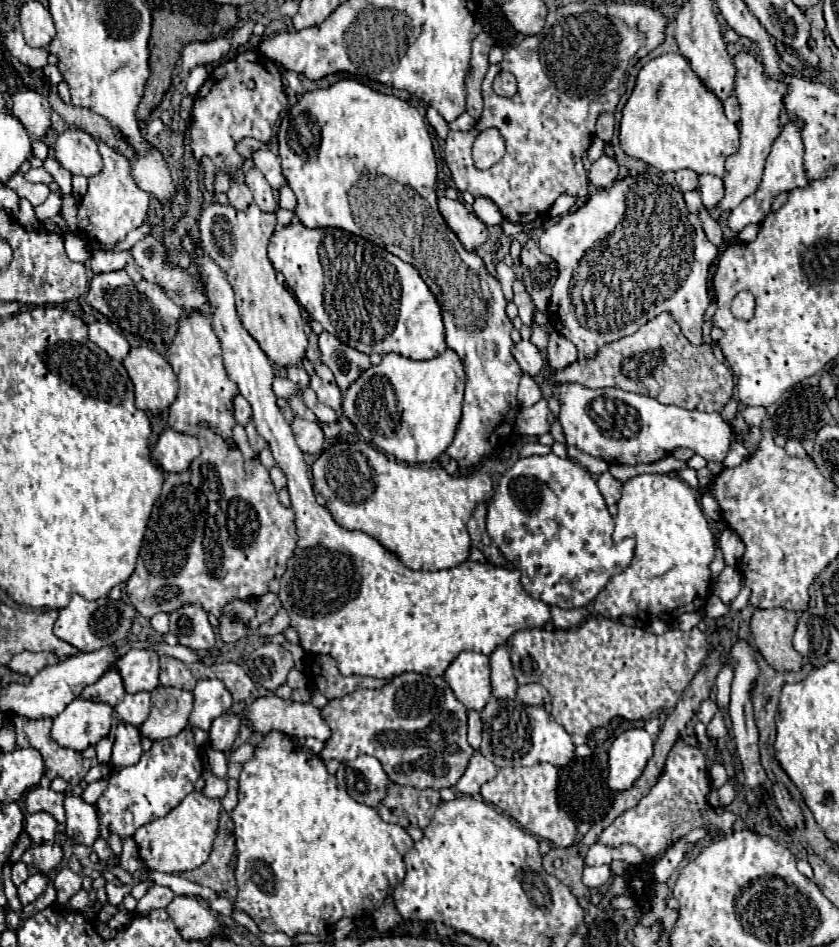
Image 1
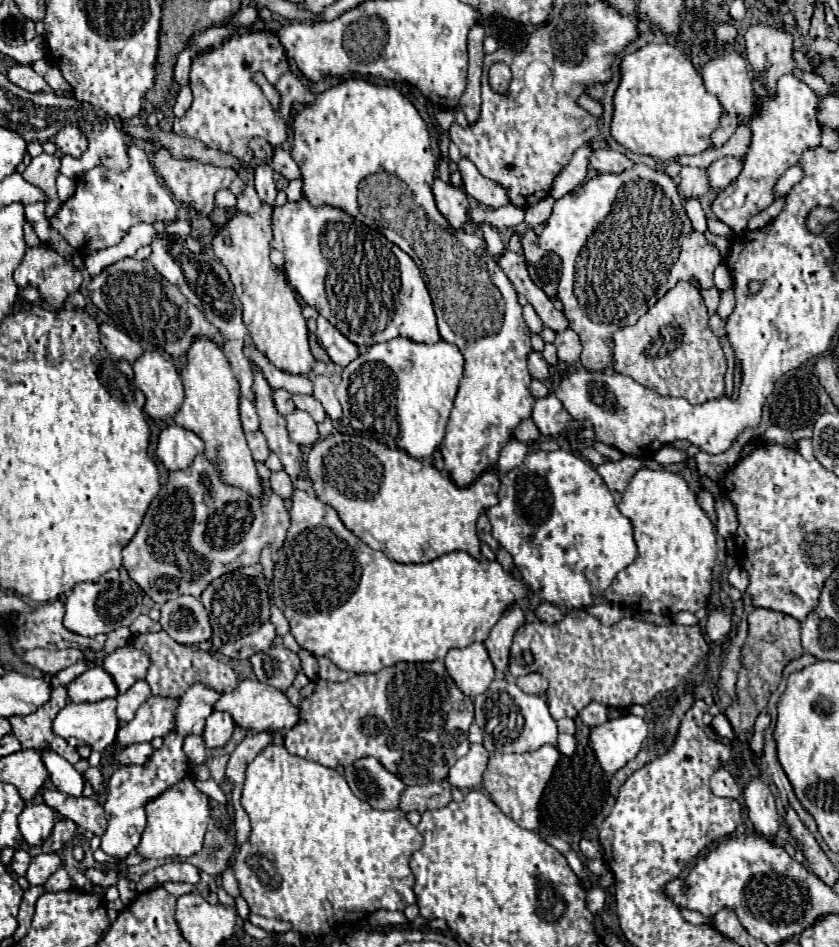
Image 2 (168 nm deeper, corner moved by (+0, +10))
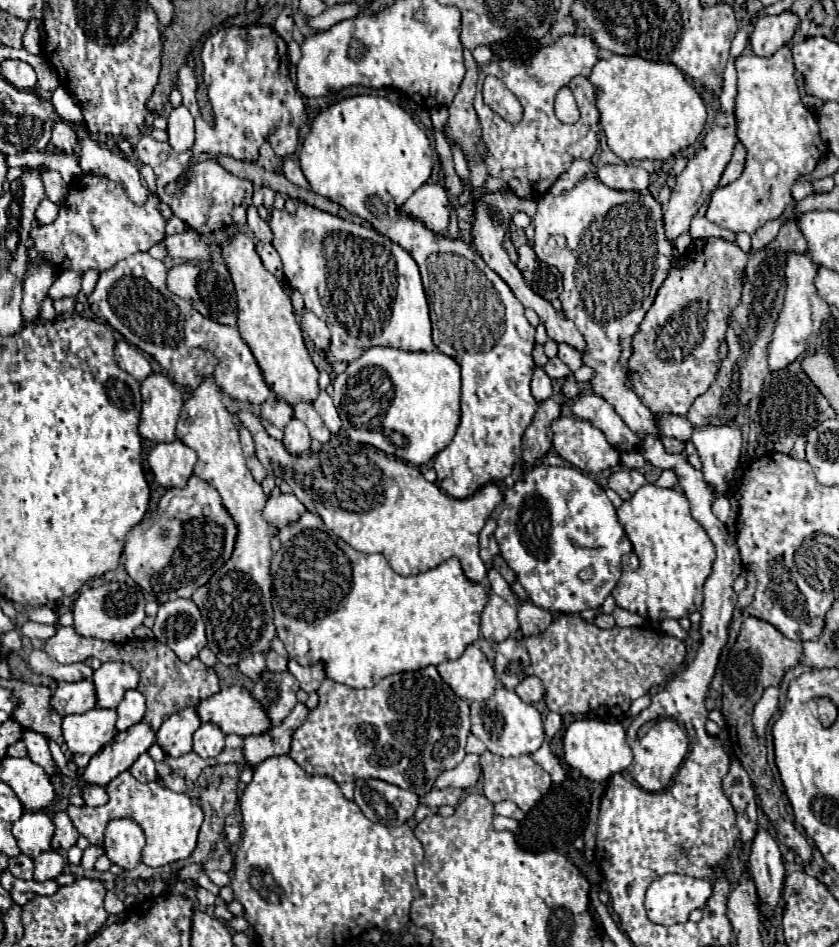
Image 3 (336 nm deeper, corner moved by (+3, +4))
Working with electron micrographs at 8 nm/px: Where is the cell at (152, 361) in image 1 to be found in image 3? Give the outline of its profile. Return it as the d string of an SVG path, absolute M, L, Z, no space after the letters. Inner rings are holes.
M150 374L140 382L142 412L138 432L156 442L172 442L174 426L184 404L180 390L166 374Z

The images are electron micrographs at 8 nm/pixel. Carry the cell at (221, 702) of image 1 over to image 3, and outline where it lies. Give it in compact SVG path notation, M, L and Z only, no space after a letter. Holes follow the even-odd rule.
M186 706L172 714L156 732L156 742L166 756L180 756L192 750L192 736L200 728L200 716L194 706Z

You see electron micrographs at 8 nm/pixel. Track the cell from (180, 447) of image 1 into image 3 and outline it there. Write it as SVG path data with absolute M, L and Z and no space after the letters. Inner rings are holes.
M174 440L156 444L148 456L148 462L156 482L162 484L164 488L172 488L184 486L184 482L188 482L196 458L198 458L196 450L192 450L180 440Z

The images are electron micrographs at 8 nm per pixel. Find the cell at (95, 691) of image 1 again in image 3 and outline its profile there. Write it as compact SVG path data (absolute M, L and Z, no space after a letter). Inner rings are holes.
M92 680L60 684L52 698L52 708L62 714L84 714L96 708L96 688Z

